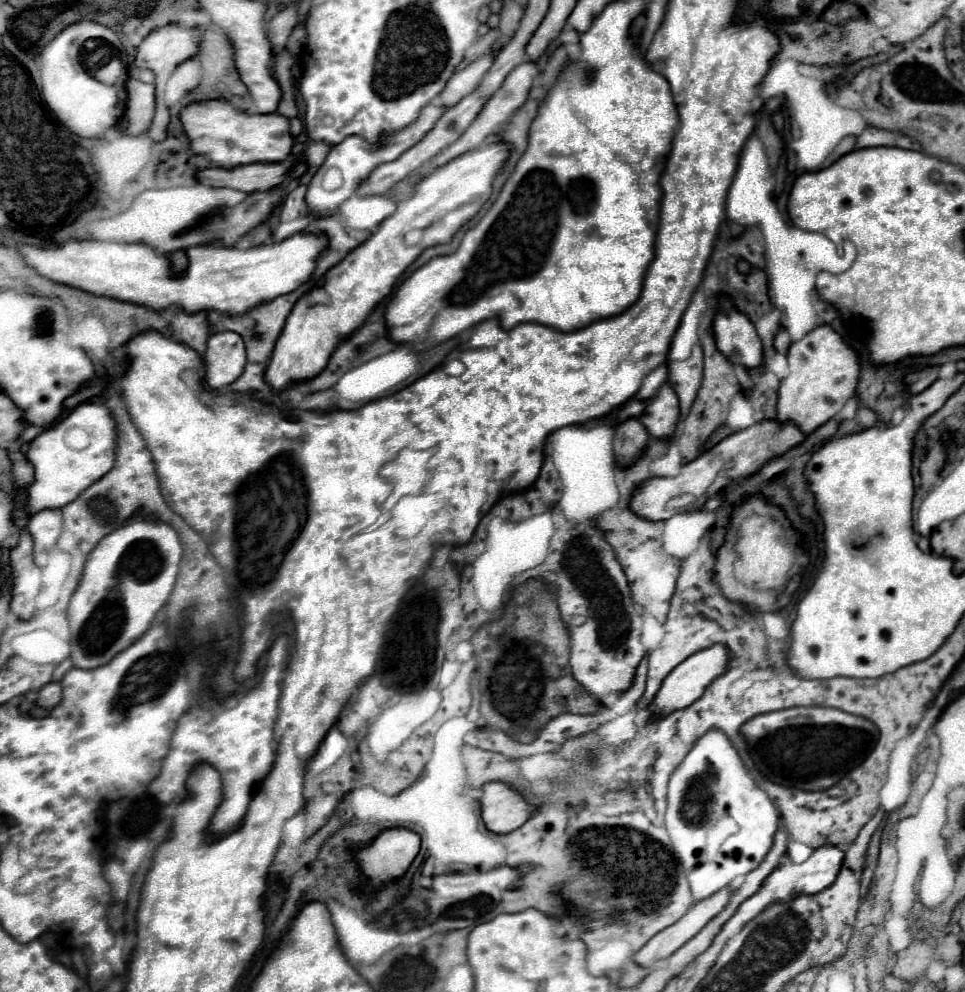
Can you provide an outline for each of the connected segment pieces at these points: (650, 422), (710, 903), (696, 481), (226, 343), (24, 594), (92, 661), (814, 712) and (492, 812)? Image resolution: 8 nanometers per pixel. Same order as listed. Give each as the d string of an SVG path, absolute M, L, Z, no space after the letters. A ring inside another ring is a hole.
M665 384L659 394L647 402L647 410L639 420L655 440L667 440L675 434L679 422L679 400L669 384Z
M723 888L719 892L715 892L713 896L695 902L687 914L683 918L679 918L675 924L667 926L665 930L661 930L659 934L655 934L637 954L635 954L635 962L639 966L649 968L655 960L659 958L667 958L671 956L675 950L679 950L687 940L691 940L711 918L715 918L729 902L733 890L731 888Z
M775 420L757 422L757 424L749 426L747 430L729 434L719 444L715 444L713 448L703 452L697 460L685 464L681 468L679 476L649 478L635 492L635 496L631 500L631 508L635 510L635 514L643 514L643 518L651 518L651 520L667 520L677 512L699 510L707 502L709 496L717 494L727 484L739 480L739 478L747 478L747 476L755 474L769 458L785 454L789 448L801 444L803 440L805 440L805 436L799 434L799 430L795 430L795 426L779 426L779 422L775 422ZM681 498L685 498L683 508L677 506L677 500L681 500Z
M235 332L211 334L207 342L207 352L203 356L203 364L205 364L203 386L207 390L227 388L241 376L247 364L241 336Z
M25 528L21 532L21 542L15 550L11 550L11 612L21 618L29 620L35 612L35 598L41 588L41 568L33 562L33 538Z
M127 522L95 546L67 610L75 668L105 666L151 628L173 590L181 552L179 536L163 522Z
M795 706L753 716L741 726L741 736L747 740L759 774L781 786L815 792L835 786L849 770L859 766L877 744L879 730L871 720L837 708Z
M489 782L483 786L481 798L483 820L487 828L497 834L507 834L523 826L535 812L535 806L529 804L519 792L515 792L505 782Z

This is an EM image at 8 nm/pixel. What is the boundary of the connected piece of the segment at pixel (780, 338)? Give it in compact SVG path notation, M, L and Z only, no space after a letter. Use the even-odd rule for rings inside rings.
M781 326L777 328L775 338L773 338L773 346L775 346L777 354L787 354L787 350L791 346L791 336L789 336L789 332L785 328L781 328Z

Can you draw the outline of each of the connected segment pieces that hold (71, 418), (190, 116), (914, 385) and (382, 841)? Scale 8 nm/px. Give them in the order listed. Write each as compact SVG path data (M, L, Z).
M83 402L71 414L67 414L57 426L45 430L43 434L35 436L29 444L27 458L35 466L35 482L27 486L29 490L29 500L27 500L27 510L29 514L35 514L45 508L63 508L67 502L73 502L87 486L97 482L107 470L111 470L115 462L115 420L111 418L111 412L107 410L105 404L101 402Z
M209 100L209 102L199 102L183 108L181 112L181 122L185 126L185 134L191 140L191 152L193 154L205 154L215 166L221 168L235 168L243 164L255 164L255 162L281 162L291 154L293 148L293 136L289 132L289 120L279 114L245 114L231 106L225 100Z
M927 368L927 370L923 370L923 372L917 372L917 374L907 376L907 378L905 378L905 384L909 386L907 390L909 390L911 394L923 392L923 390L937 378L937 374L939 374L939 368Z
M393 828L381 832L367 848L355 850L355 858L367 878L365 890L377 890L381 884L405 874L419 852L419 834Z

